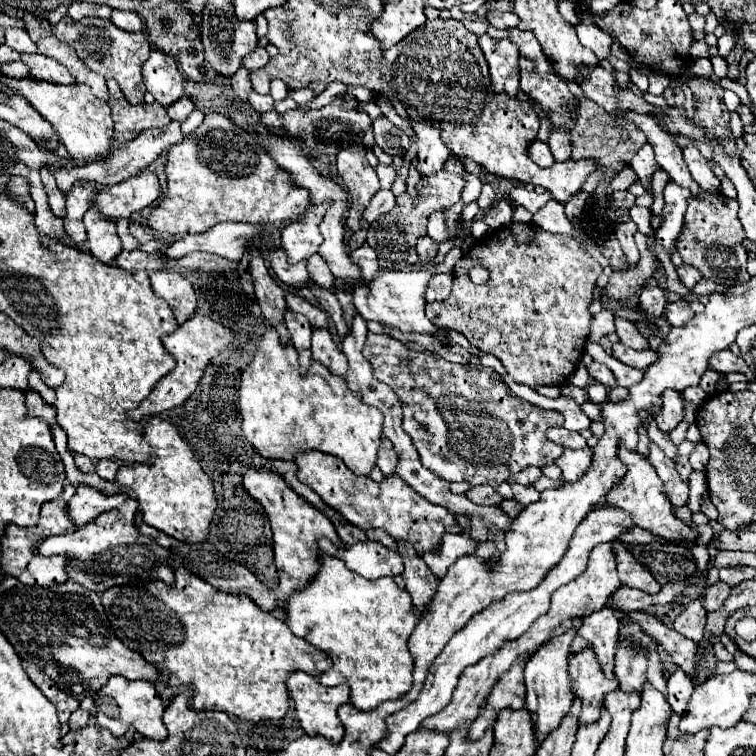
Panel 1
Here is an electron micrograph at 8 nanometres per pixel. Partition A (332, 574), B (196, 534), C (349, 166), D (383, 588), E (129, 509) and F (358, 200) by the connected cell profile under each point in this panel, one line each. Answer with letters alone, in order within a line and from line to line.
A D
B
C F
E

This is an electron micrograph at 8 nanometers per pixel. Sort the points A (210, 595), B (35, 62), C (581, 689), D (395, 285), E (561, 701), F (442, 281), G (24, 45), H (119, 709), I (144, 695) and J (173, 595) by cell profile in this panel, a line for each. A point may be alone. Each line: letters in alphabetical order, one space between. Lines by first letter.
A J
B
C
D
E
F
G
H I

